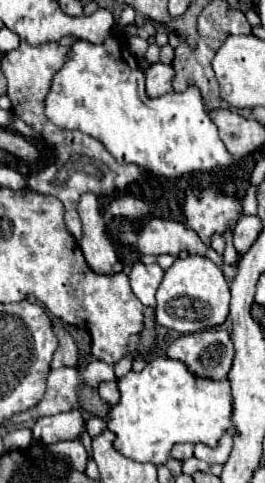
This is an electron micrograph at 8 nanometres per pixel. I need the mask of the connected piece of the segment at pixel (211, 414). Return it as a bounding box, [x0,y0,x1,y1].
[107,357,237,465]

